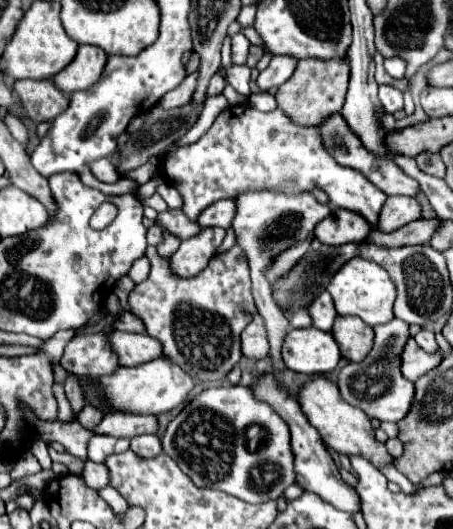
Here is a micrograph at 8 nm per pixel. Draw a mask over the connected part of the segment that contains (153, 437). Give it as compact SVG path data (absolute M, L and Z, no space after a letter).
M156 434L139 435L139 437L131 439L130 448L135 455L139 455L143 459L153 459L163 451L161 439Z

